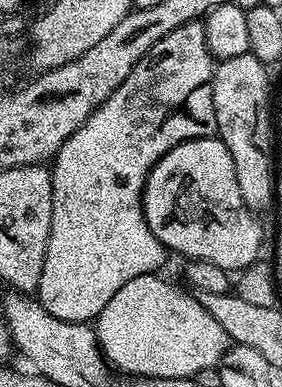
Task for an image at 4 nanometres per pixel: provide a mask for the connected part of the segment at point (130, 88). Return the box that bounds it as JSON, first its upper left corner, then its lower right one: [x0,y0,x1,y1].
[38,19,217,323]

